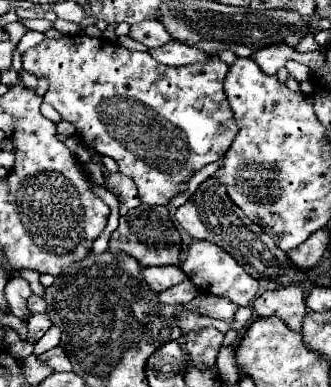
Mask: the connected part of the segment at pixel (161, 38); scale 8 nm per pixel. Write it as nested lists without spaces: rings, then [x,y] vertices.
[[[143,22],[143,24],[135,24],[131,26],[131,32],[129,32],[131,38],[143,42],[147,48],[161,48],[163,44],[171,42],[173,36],[169,32],[165,32],[163,24],[161,22]]]

